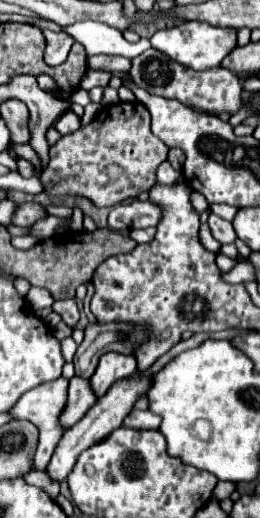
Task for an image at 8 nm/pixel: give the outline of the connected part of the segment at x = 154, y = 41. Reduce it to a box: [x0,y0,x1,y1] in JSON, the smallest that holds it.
[151,22,237,70]

